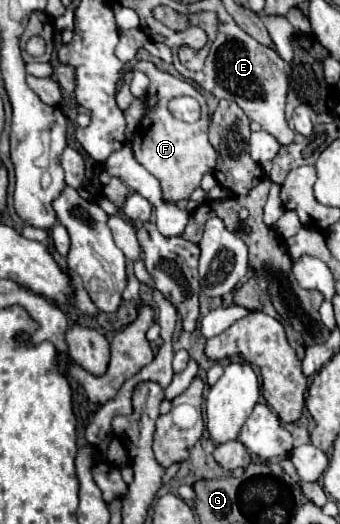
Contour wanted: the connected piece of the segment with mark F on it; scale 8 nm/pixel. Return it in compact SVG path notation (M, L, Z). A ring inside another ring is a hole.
M136 60L132 62L132 70L134 72L144 72L150 78L150 88L146 92L146 116L142 118L138 130L134 132L132 138L132 148L134 148L134 156L138 160L138 164L142 164L162 186L162 198L166 202L180 202L180 200L188 200L190 194L200 186L200 180L204 174L212 172L216 166L216 152L208 142L208 106L204 96L184 78L172 76L170 72L158 68L156 64L148 62L148 60ZM182 94L190 94L192 98L196 98L202 106L202 118L194 124L176 120L170 110L168 110L168 102L174 96L182 96Z

